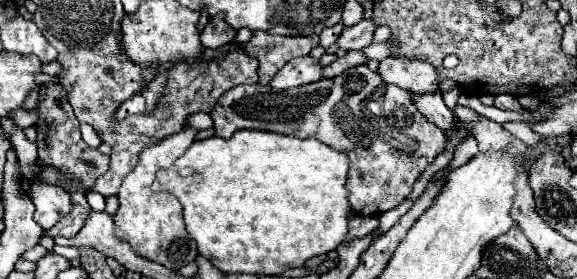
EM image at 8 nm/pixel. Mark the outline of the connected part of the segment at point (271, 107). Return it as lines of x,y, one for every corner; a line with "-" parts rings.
368,66
350,68
336,78
288,90
274,90
262,84
236,86
220,96
210,116
214,118
214,132
220,138
230,138
236,130
252,128
296,138
316,138
344,152
352,164
346,184
350,206
362,216
378,216
404,202
414,182
446,146
444,132
420,116
412,92
396,84
384,84
382,76

